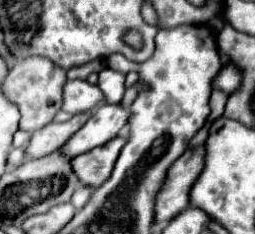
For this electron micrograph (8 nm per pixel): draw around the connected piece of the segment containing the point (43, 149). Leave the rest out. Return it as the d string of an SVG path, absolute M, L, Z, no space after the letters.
M77 113L65 123L49 123L49 125L45 125L45 129L39 129L37 133L33 133L33 137L29 141L29 147L27 147L27 157L33 159L33 157L45 157L45 155L53 153L75 131L79 131L87 123L89 117L91 117L91 113Z

